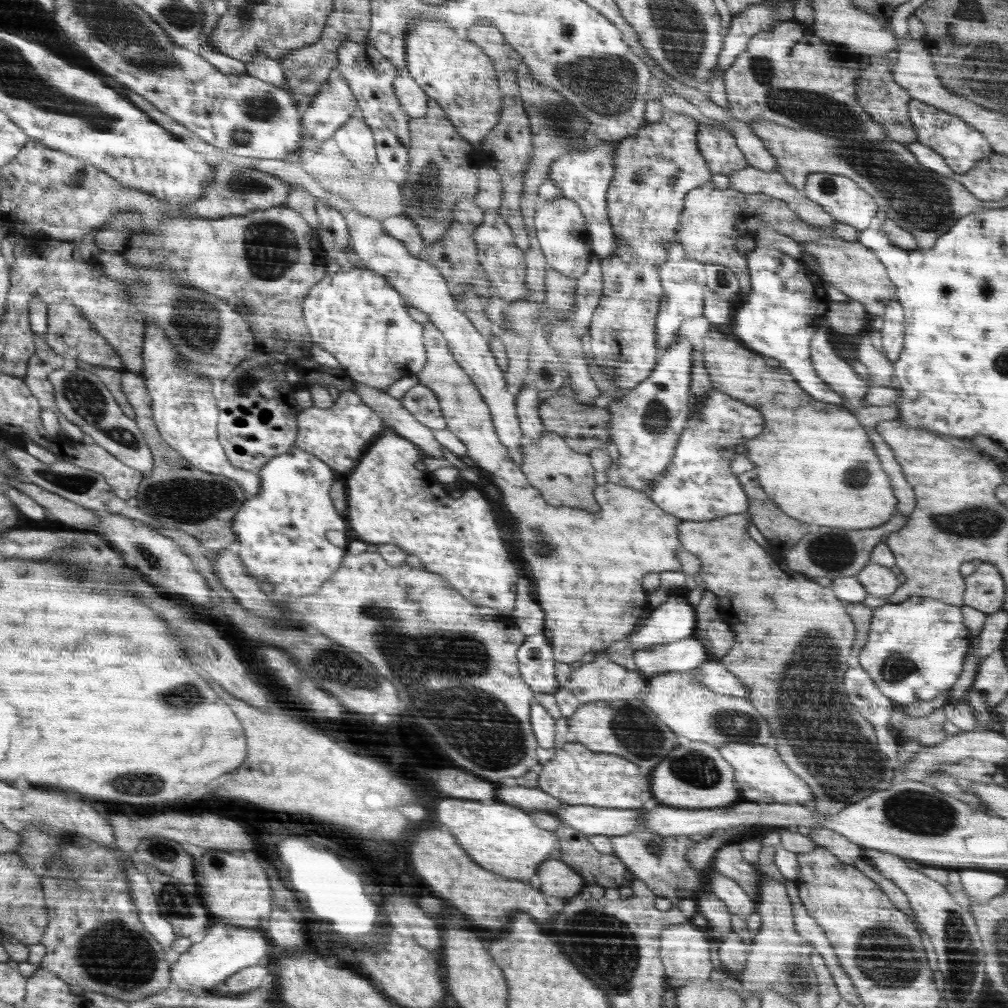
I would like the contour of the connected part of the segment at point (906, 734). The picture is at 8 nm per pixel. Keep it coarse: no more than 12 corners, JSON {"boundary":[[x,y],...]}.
{"boundary":[[895,704],[888,721],[898,744],[918,739],[922,747],[950,738],[942,708],[920,718]]}

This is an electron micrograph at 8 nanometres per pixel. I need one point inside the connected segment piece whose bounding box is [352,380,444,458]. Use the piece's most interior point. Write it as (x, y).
(394, 415)

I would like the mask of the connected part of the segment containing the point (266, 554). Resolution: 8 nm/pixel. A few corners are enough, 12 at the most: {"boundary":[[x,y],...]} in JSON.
{"boundary":[[294,445],[258,471],[237,552],[278,606],[314,594],[350,531],[334,472]]}

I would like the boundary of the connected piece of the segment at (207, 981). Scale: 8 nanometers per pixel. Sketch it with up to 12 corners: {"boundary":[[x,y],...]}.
{"boundary":[[212,923],[172,967],[206,992],[268,954],[264,932]]}

